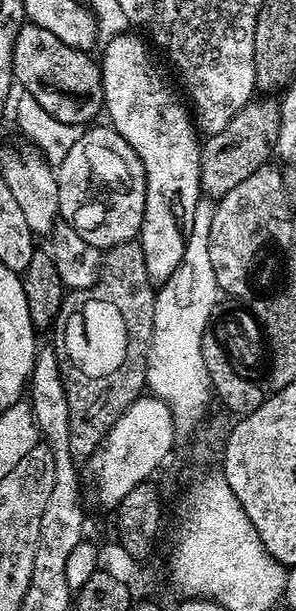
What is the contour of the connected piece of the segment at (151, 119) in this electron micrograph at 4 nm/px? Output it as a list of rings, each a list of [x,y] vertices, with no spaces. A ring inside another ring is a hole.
[[[118,34],[112,37],[106,43],[109,45],[106,46],[105,53],[99,56],[105,95],[104,111],[107,116],[109,112],[108,123],[129,143],[131,150],[135,150],[145,171],[143,220],[169,220],[169,216],[173,216],[173,224],[183,224],[181,196],[196,197],[201,192],[201,170],[194,163],[199,156],[199,132],[190,109],[185,109],[177,101],[177,96],[169,89],[168,82],[157,73],[157,68],[153,65],[153,56],[149,53],[150,45],[145,45],[137,36],[129,35]]]

